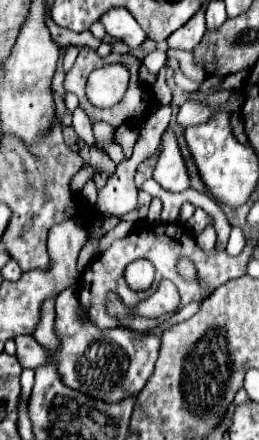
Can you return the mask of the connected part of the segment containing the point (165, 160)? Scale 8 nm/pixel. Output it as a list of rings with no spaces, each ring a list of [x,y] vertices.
[[[172,130],[162,136],[162,152],[154,170],[154,180],[168,192],[182,192],[188,188],[188,174]]]

